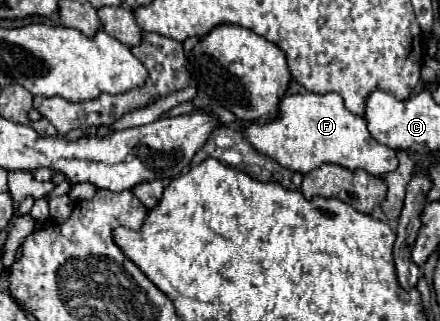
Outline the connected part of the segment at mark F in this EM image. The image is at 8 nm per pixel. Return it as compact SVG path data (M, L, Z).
M296 93L286 95L280 101L282 117L272 123L252 123L244 129L246 139L256 147L256 151L276 159L282 167L296 173L310 173L322 163L334 163L350 171L364 169L372 177L384 177L398 169L398 157L394 149L380 145L368 133L364 117L350 113L338 93Z

